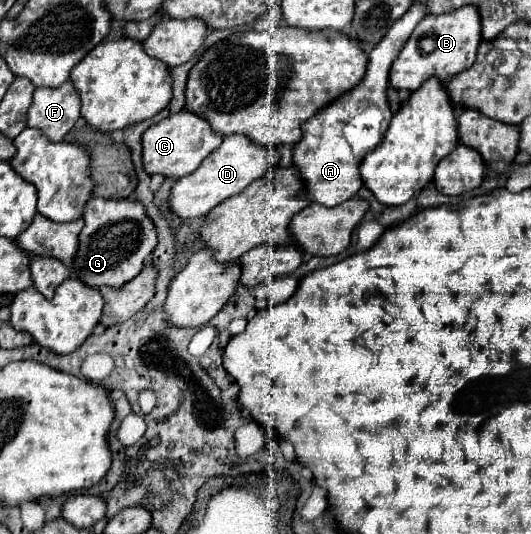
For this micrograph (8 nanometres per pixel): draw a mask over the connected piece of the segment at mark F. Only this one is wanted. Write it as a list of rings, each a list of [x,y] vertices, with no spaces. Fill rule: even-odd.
[[[71,79],[55,89],[35,89],[27,115],[27,127],[41,129],[51,141],[61,141],[81,117],[81,97]]]

